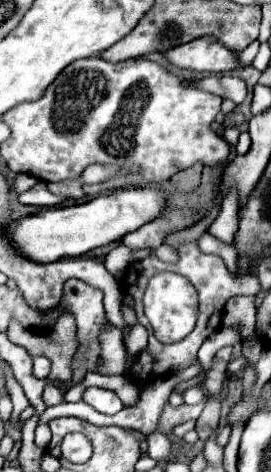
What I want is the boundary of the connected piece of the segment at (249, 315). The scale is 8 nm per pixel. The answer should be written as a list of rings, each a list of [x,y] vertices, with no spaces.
[[[255,294],[253,296],[235,296],[227,302],[223,314],[223,326],[241,324],[241,338],[247,338],[255,332]]]

